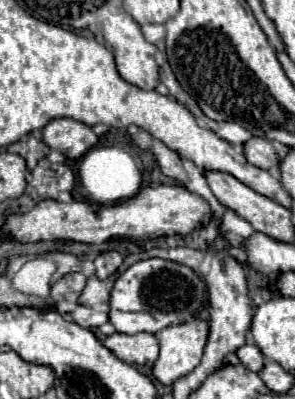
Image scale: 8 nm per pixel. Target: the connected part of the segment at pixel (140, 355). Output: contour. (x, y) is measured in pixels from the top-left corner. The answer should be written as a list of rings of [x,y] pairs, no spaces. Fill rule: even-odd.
[[[114,332],[112,336],[104,340],[104,346],[110,348],[122,362],[146,366],[146,368],[154,366],[154,362],[158,360],[158,352],[160,352],[158,338],[148,332],[140,332],[132,336]]]

